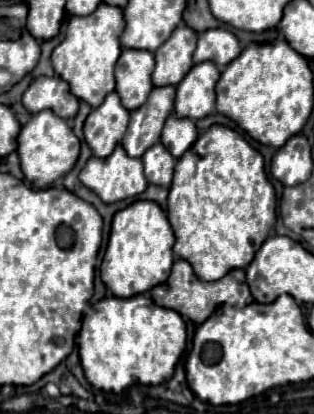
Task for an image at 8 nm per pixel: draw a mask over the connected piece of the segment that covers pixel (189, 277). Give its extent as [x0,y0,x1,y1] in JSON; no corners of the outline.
[151,260,253,324]

